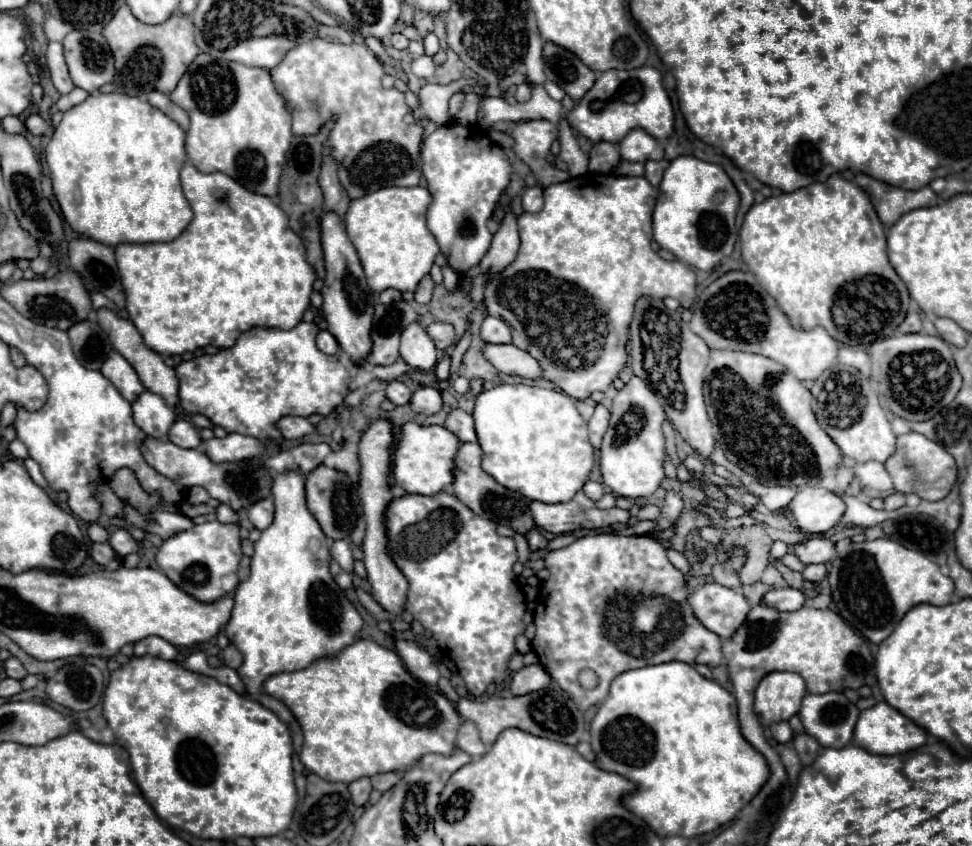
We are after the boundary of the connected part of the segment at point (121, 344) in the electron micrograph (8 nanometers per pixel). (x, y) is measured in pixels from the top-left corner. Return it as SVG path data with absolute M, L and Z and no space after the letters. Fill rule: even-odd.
M106 308L98 310L96 314L98 314L98 324L100 324L100 326L104 328L104 332L108 332L108 336L110 336L112 346L132 364L132 368L136 368L136 372L138 372L140 382L144 384L144 388L150 390L150 392L154 392L154 394L158 394L158 396L162 396L164 402L166 402L170 408L176 408L180 400L178 400L178 380L176 380L174 368L166 366L164 360L162 360L162 356L160 356L158 352L150 350L150 348L144 344L142 336L138 334L136 326L134 326L130 320L124 320L124 318L116 316L112 310L106 310Z

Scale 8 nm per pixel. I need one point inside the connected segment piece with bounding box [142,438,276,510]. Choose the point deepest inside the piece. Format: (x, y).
(239, 484)

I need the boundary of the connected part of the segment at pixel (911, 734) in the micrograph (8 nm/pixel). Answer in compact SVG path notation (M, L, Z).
M880 702L868 710L862 710L854 730L854 742L860 744L860 748L876 754L908 752L912 748L920 748L920 744L926 744L926 740L928 740L928 732L924 728L920 728L916 722L912 722L910 718L906 718L902 712L898 712L886 702Z

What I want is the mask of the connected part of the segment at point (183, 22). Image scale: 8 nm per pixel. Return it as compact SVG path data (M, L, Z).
M124 4L116 12L116 16L104 26L102 34L114 54L114 86L118 88L118 92L124 92L128 96L144 96L152 90L170 94L176 88L180 76L184 76L184 72L192 64L192 60L200 54L200 48L194 42L192 20L188 16L182 16L180 12L172 14L164 24L148 26L136 20L130 8Z

